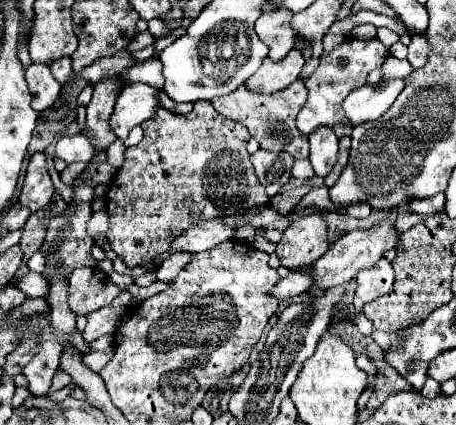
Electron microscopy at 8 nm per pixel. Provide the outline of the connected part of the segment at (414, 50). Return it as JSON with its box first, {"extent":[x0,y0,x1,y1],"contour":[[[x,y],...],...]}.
{"extent":[408,34,428,68],"contour":[[[412,34],[412,42],[408,46],[408,62],[414,66],[414,68],[420,68],[422,64],[426,64],[426,58],[428,58],[428,40],[424,34]]]}

